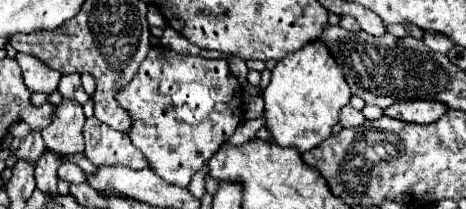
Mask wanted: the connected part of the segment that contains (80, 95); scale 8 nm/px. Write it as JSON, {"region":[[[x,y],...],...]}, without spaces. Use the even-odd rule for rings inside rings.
{"region":[[[63,74],[57,90],[63,94],[63,98],[73,98],[79,104],[85,104],[89,100],[87,92],[81,86],[81,76],[79,74]]]}

